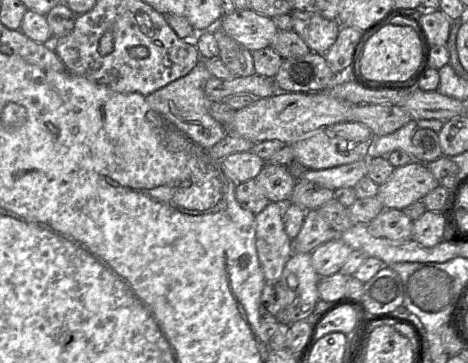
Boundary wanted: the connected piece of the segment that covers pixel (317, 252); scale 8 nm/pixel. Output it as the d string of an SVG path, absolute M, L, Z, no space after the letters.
M339 238L323 243L311 252L311 262L320 277L328 277L340 272L351 254L352 248Z

